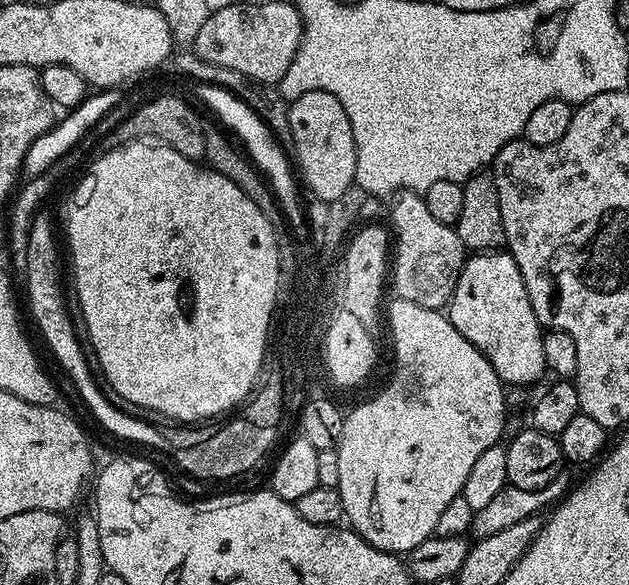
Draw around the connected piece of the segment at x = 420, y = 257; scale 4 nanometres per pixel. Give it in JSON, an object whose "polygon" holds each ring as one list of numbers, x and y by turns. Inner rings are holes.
{"polygon":[[401,191,391,200,392,227,394,232,394,262,390,267,390,283,396,286,395,294,406,301,414,301,414,305,422,305,426,309,439,311,447,308,452,299,454,285,458,281,460,271,464,267,466,249,458,237,455,226,451,223,437,221,426,209,423,194,415,191]]}

